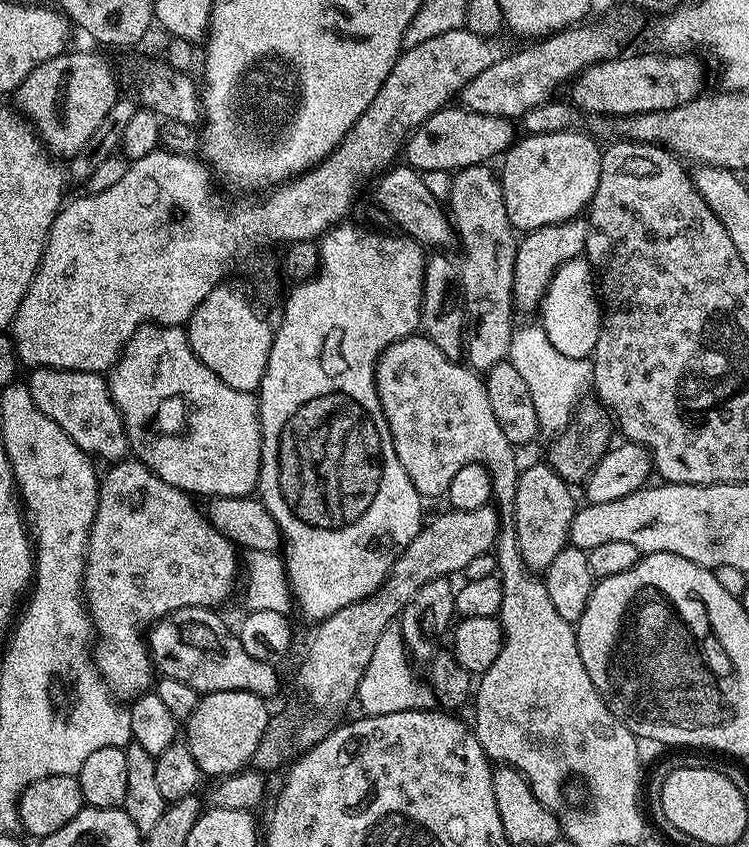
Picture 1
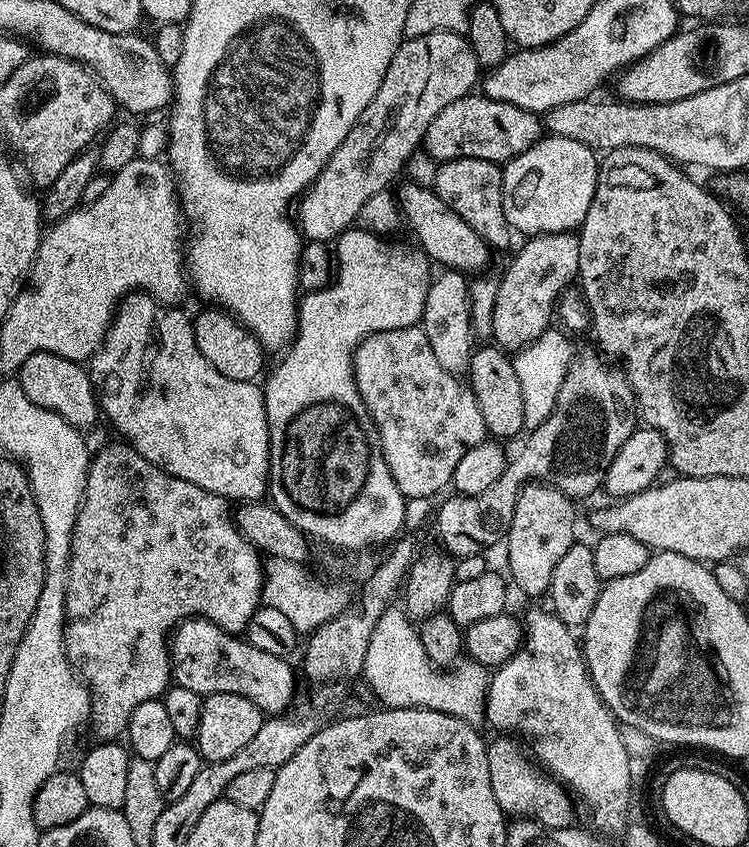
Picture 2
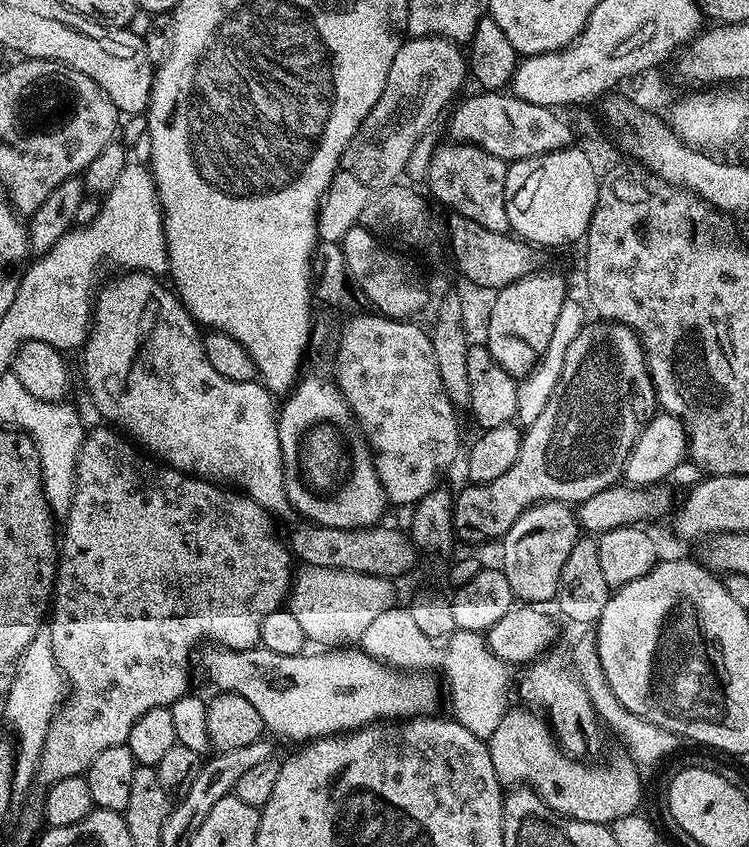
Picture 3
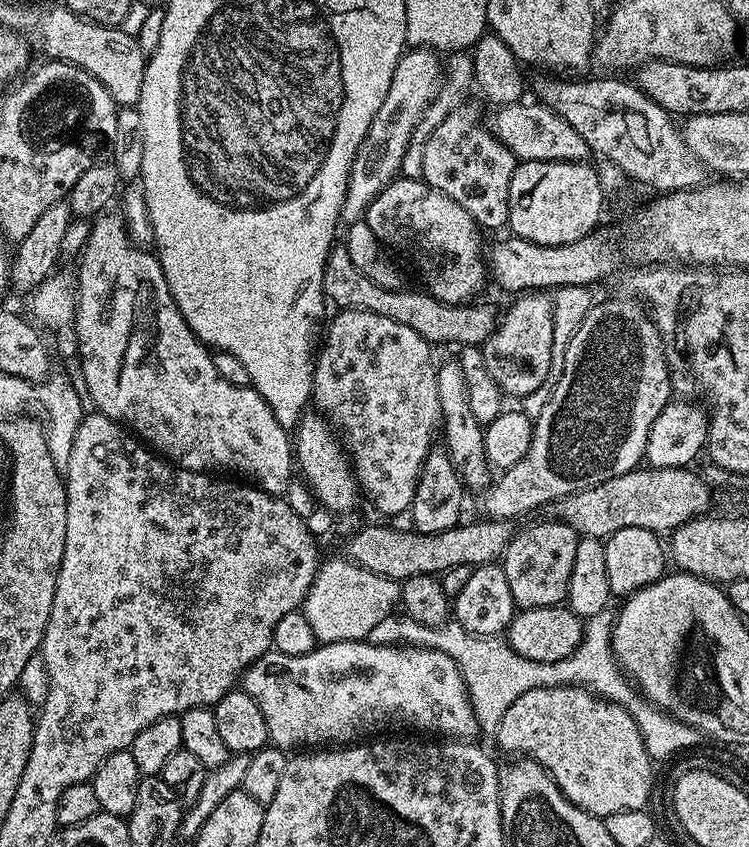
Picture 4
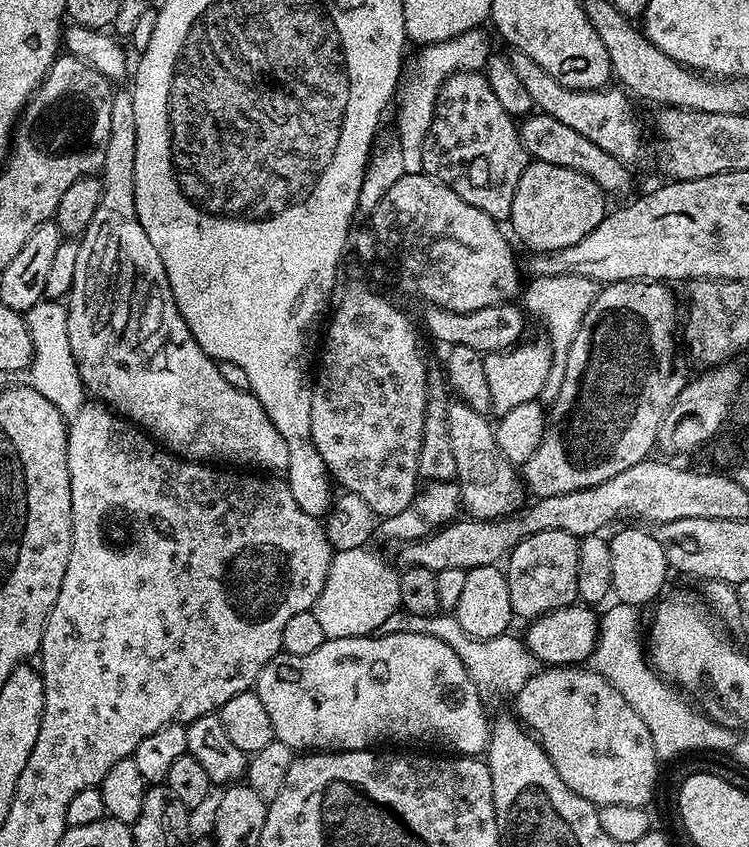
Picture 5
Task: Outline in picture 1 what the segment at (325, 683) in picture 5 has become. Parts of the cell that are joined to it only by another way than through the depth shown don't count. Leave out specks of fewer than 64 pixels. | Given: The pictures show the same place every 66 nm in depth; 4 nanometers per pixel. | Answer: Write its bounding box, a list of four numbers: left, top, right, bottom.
[146,608,280,698]

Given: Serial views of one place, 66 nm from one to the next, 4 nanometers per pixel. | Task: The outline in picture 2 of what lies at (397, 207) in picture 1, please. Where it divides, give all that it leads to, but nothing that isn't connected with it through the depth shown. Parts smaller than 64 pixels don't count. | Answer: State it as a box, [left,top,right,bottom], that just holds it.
[395,182,490,274]

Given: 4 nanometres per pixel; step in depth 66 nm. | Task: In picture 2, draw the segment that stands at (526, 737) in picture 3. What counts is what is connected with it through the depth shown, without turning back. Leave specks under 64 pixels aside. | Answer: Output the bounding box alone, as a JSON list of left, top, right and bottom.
[488,738,574,828]

